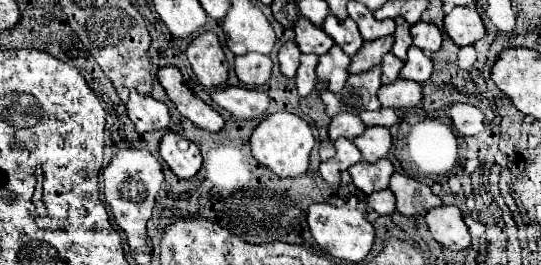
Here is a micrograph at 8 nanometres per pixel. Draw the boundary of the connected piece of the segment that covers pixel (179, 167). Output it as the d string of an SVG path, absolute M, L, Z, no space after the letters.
M167 133L161 139L159 155L169 165L169 169L181 179L191 179L203 163L199 147L179 133Z

